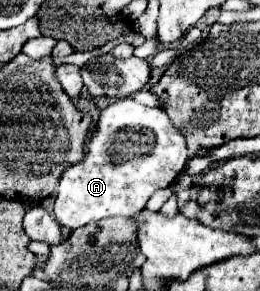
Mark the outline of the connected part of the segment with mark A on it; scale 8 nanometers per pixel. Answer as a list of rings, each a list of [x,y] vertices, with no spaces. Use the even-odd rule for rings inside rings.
[[[131,97],[119,99],[101,109],[83,161],[63,171],[57,187],[55,219],[69,229],[79,229],[89,221],[135,215],[157,189],[169,187],[177,179],[187,161],[185,137],[159,107],[139,105]]]

